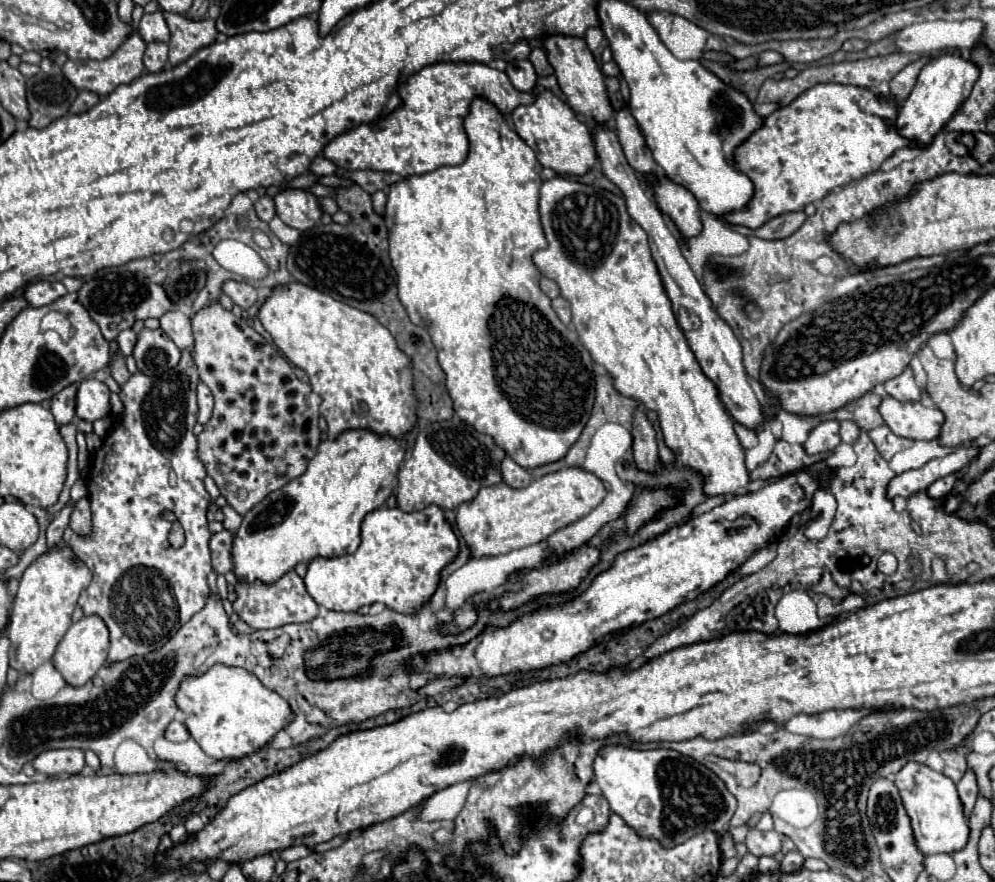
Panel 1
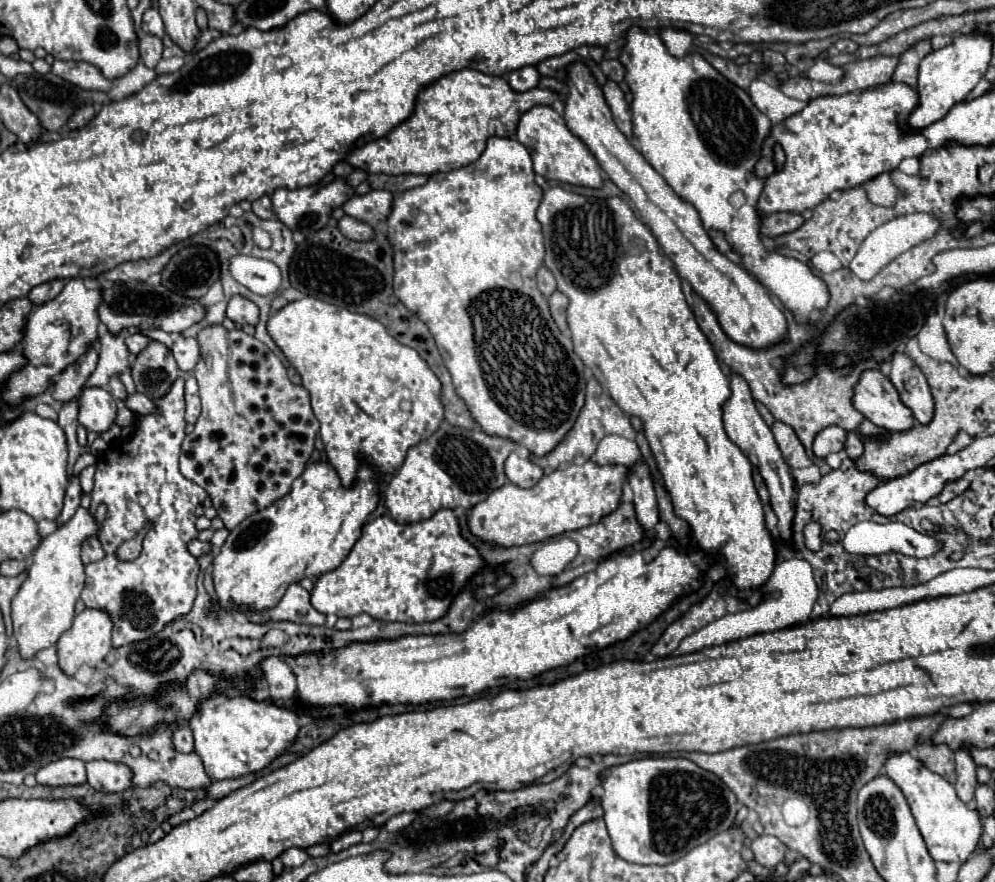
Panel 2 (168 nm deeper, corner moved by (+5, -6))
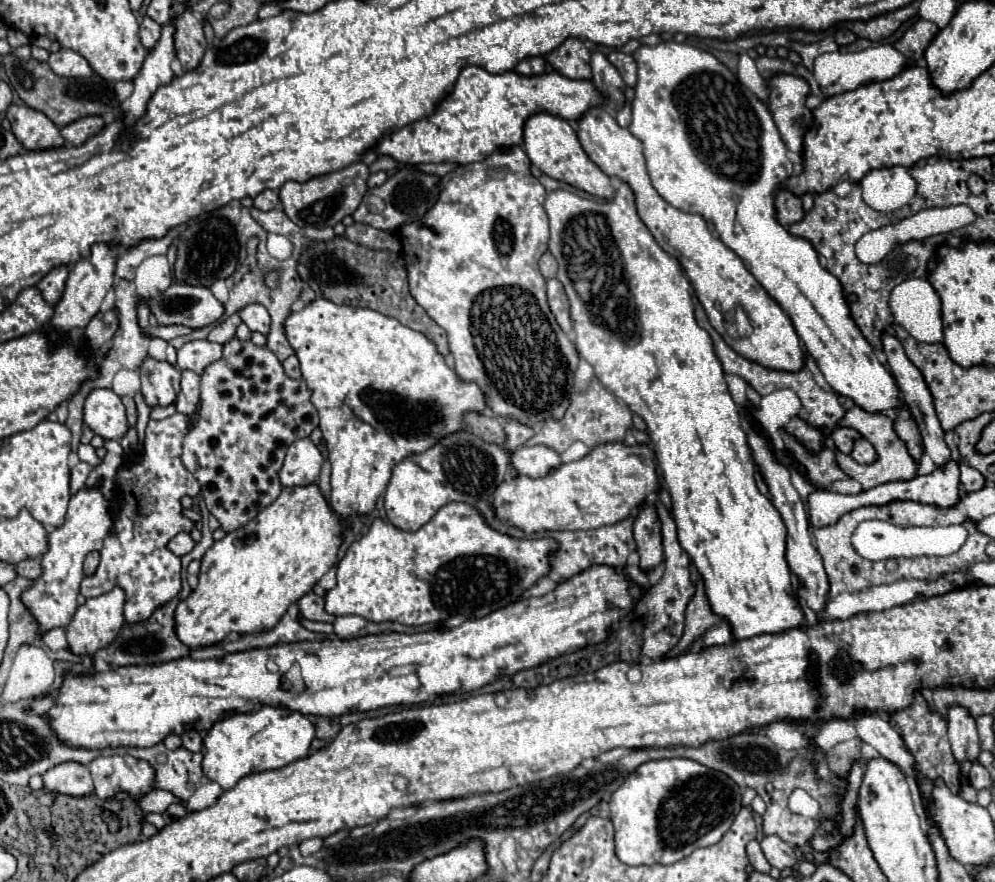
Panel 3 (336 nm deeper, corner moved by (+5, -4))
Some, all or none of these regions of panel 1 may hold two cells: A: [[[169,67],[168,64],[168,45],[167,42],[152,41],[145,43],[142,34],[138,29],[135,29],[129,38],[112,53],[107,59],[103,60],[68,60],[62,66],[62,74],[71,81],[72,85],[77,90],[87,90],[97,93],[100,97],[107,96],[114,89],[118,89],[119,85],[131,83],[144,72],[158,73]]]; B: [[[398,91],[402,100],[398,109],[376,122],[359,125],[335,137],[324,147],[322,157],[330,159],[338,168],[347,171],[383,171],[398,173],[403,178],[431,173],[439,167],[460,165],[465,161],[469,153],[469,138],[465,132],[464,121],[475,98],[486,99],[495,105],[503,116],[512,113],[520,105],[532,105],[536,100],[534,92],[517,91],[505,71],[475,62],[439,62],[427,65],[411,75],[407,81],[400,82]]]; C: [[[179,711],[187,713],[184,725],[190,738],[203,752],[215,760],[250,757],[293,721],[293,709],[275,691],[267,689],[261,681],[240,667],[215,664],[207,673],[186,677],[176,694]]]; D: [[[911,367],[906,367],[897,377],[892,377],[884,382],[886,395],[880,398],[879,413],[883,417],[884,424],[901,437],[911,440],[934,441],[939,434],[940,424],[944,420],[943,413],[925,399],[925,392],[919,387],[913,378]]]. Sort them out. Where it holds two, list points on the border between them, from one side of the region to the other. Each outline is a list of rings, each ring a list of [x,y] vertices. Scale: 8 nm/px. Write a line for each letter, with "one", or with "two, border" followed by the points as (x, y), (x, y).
A: two, border (146, 44), (142, 58), (145, 70)
B: one
C: one
D: two, border (886, 395), (889, 394), (902, 401), (923, 400)

